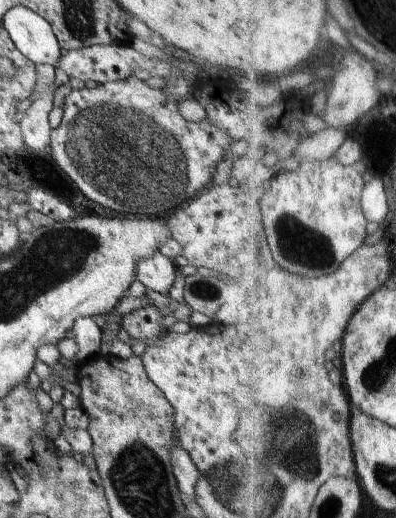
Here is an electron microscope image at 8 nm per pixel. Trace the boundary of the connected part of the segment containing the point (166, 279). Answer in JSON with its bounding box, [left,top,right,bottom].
[136,252,178,295]

